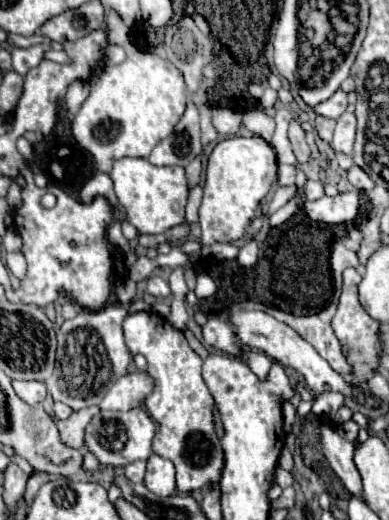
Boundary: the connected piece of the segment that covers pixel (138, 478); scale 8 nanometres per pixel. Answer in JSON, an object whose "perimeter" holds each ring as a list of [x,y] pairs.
{"perimeter":[[[140,460],[140,462],[130,462],[130,464],[126,466],[126,478],[128,478],[130,482],[142,482],[144,472],[146,472],[146,462],[144,462],[144,460]]]}

